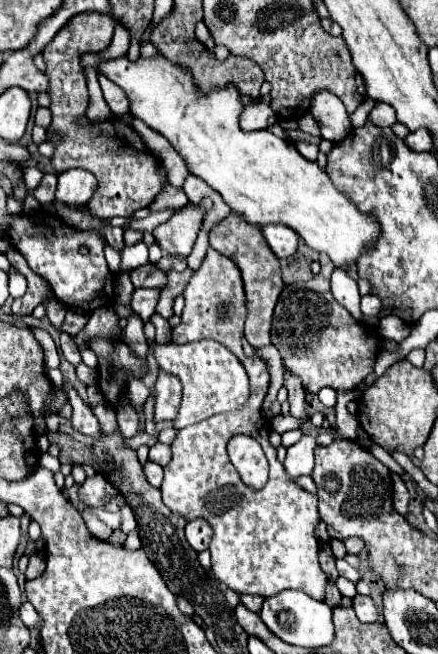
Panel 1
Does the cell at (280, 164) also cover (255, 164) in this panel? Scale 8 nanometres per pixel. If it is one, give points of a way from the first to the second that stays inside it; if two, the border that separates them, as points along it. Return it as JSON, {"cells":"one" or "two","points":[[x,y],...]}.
{"cells":"one","points":[[267,167]]}

